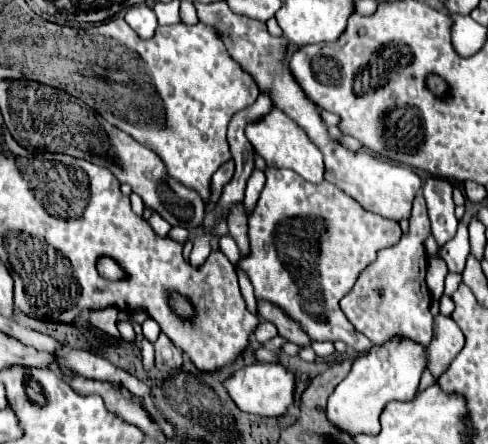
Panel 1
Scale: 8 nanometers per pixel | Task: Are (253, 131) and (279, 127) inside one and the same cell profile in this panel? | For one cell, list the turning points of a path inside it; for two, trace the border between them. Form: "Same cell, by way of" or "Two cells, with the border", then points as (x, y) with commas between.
Same cell, by way of (265, 132)

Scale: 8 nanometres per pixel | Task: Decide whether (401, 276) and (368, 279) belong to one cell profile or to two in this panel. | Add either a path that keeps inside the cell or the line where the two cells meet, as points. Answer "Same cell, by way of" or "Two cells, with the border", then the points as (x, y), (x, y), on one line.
Same cell, by way of (384, 274)

